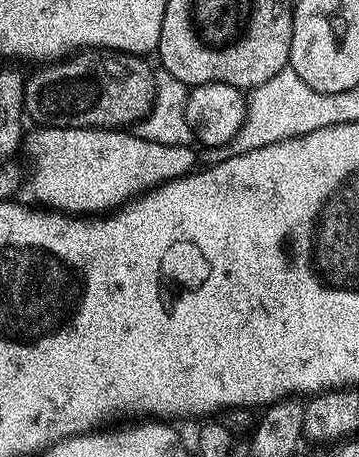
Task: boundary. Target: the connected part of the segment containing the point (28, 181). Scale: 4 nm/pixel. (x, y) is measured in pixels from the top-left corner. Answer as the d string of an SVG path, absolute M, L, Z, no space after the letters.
M43 124L40 130L26 135L25 150L31 157L31 175L26 175L21 186L21 194L28 203L50 208L55 212L72 212L74 215L101 212L105 206L114 207L130 199L138 190L154 188L168 178L179 178L196 169L192 147L166 146L140 137L138 133L123 128L96 128L78 124Z

